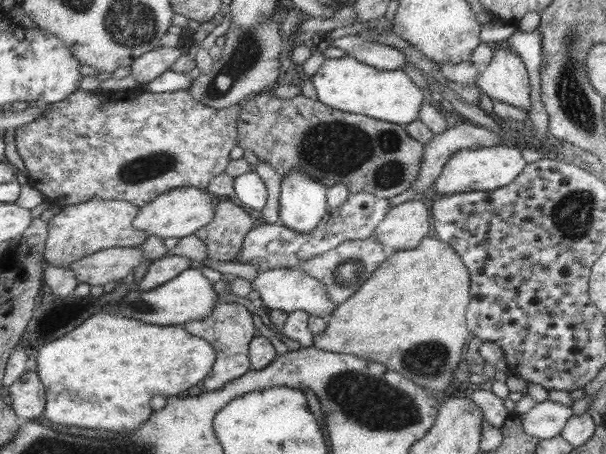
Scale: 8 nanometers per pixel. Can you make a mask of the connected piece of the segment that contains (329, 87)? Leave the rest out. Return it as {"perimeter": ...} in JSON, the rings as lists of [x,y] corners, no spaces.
{"perimeter":[[[354,57],[325,59],[310,78],[323,105],[404,127],[413,123],[412,119],[418,119],[418,111],[421,111],[420,105],[424,101],[420,89],[403,70],[379,70]]]}

